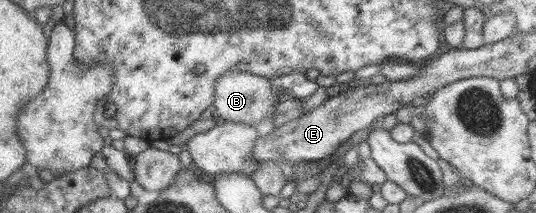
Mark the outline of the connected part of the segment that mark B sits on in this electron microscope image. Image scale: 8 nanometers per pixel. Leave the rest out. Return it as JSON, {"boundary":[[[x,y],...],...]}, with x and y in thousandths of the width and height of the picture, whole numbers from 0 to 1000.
{"boundary":[[[422,338],[420,347],[409,357],[409,366],[403,376],[396,437],[396,493],[403,507],[401,535],[405,535],[412,563],[418,563],[418,573],[461,582],[461,592],[466,601],[468,592],[474,592],[474,582],[487,573],[493,554],[506,568],[515,554],[519,568],[522,568],[522,545],[513,531],[509,498],[519,465],[513,460],[513,469],[509,469],[509,413],[506,408],[506,394],[498,371],[487,366],[485,357],[468,352],[461,338]]]}

